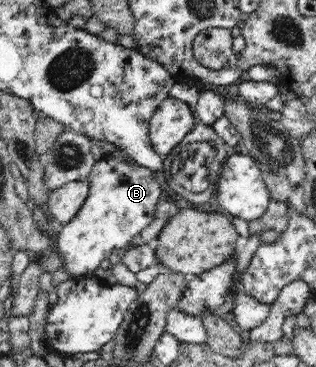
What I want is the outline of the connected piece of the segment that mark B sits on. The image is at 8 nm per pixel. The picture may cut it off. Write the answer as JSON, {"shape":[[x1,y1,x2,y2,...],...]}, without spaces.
{"shape":[[113,157,95,161,90,171,89,195,74,218,61,226,53,237,53,247,64,259,63,268,72,278,93,274,104,258,129,246,132,239,154,220,156,206,162,196,155,172]]}

